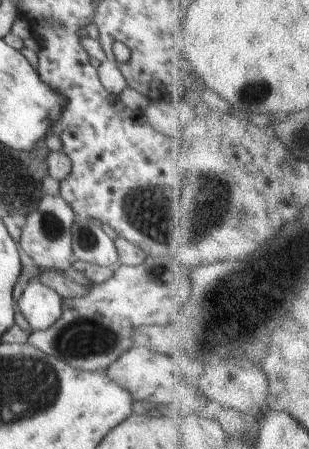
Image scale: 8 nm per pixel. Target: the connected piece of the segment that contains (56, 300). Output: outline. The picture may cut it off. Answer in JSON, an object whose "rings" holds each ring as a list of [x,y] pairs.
{"rings":[[[37,279],[27,284],[17,304],[32,331],[47,330],[61,318],[63,312],[61,296]]]}

